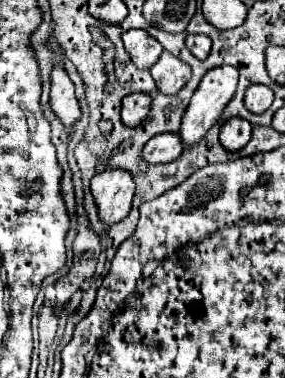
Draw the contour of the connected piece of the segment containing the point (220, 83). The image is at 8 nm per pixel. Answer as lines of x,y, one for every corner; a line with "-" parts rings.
231,65
213,67
203,75
179,129
179,135
185,145
201,141
205,133
217,123
221,111
235,95
237,75
237,69

